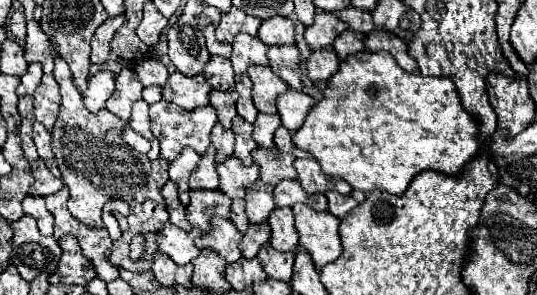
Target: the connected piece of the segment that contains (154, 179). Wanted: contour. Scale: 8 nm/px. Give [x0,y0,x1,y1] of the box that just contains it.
[52,56,168,272]

